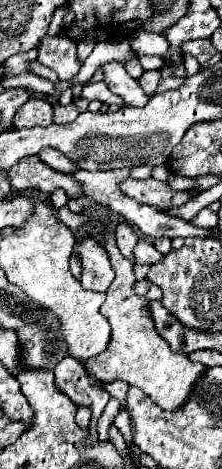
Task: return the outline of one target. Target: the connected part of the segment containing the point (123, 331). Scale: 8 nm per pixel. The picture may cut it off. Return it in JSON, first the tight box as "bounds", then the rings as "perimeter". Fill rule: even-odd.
{"bounds":[84,233,206,411],"perimeter":[[[106,233],[100,239],[102,247],[106,247],[116,279],[112,281],[112,287],[106,291],[106,301],[100,307],[102,315],[110,321],[112,327],[112,339],[108,345],[108,351],[104,355],[96,355],[94,359],[88,359],[84,367],[100,381],[126,381],[130,387],[142,389],[158,407],[176,411],[194,393],[196,383],[204,375],[206,367],[202,363],[192,363],[184,353],[174,353],[168,343],[158,335],[154,327],[154,319],[148,307],[148,299],[142,299],[134,293],[134,273],[132,263],[128,259],[122,259],[118,247],[114,247],[114,235]]]}

